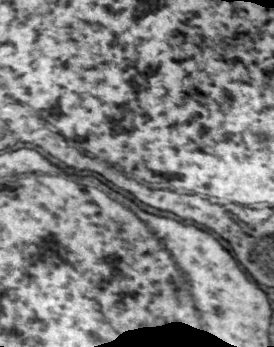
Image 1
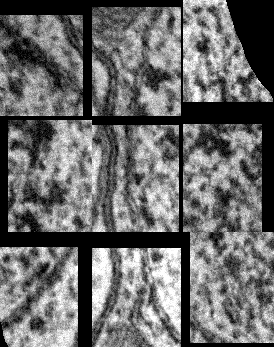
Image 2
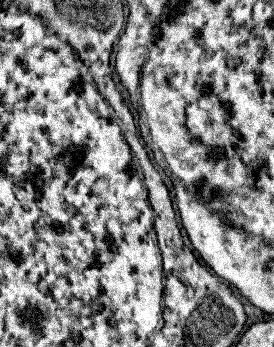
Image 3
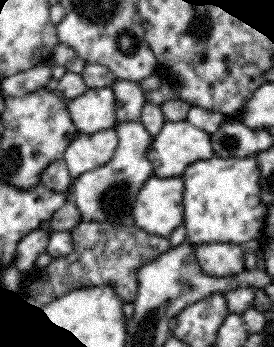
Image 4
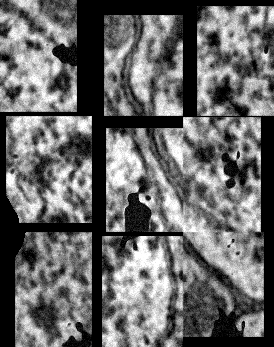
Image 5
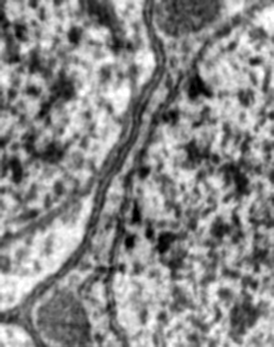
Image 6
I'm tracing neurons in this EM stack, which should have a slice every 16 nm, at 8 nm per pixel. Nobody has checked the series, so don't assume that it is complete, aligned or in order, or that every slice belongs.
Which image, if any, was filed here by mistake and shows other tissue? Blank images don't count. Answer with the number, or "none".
4

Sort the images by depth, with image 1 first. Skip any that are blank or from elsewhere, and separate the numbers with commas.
1, 2, 6, 5, 3

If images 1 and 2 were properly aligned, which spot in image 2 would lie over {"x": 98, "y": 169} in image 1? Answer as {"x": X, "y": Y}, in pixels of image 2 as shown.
{"x": 120, "y": 145}

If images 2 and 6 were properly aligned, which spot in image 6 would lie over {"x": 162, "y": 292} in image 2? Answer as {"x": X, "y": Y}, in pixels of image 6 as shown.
{"x": 120, "y": 278}

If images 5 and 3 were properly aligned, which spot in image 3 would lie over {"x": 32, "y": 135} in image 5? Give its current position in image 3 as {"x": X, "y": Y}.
{"x": 27, "y": 144}

